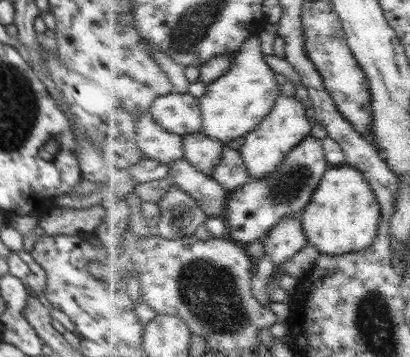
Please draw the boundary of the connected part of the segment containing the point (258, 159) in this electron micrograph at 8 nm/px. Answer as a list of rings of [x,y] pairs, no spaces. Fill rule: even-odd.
[[[282,94],[274,105],[274,110],[265,118],[265,121],[253,133],[247,134],[246,142],[241,151],[248,164],[250,172],[256,179],[265,180],[270,173],[277,172],[290,153],[301,145],[314,130],[315,120],[308,118],[307,103],[296,95]]]

